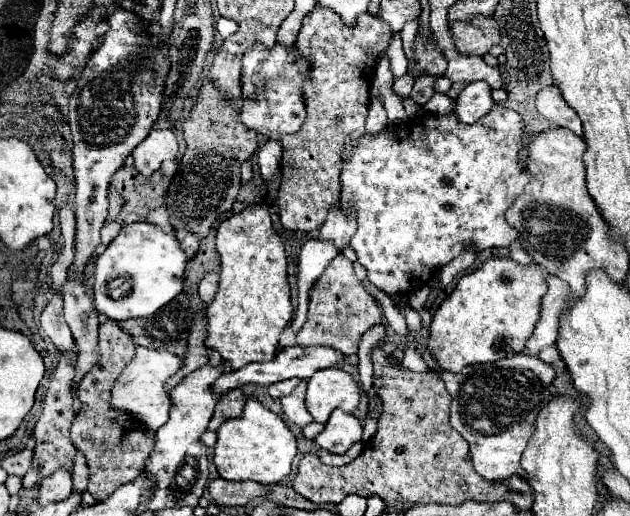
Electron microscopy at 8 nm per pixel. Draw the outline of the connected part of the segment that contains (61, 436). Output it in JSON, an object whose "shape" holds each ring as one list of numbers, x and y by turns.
{"shape":[[58,355,58,367,56,373,50,381,46,399,44,399,44,411,40,415,40,419,34,425,34,439,36,439,36,447,34,447,34,459,32,459,32,467,38,471,38,477,50,477,54,471,64,469,72,473,72,465,74,465,74,457,76,457,76,447,70,441,70,423,74,419,74,411,72,411,72,395,70,395,70,385,74,379,74,367,70,367,70,363,66,363,66,355]]}

